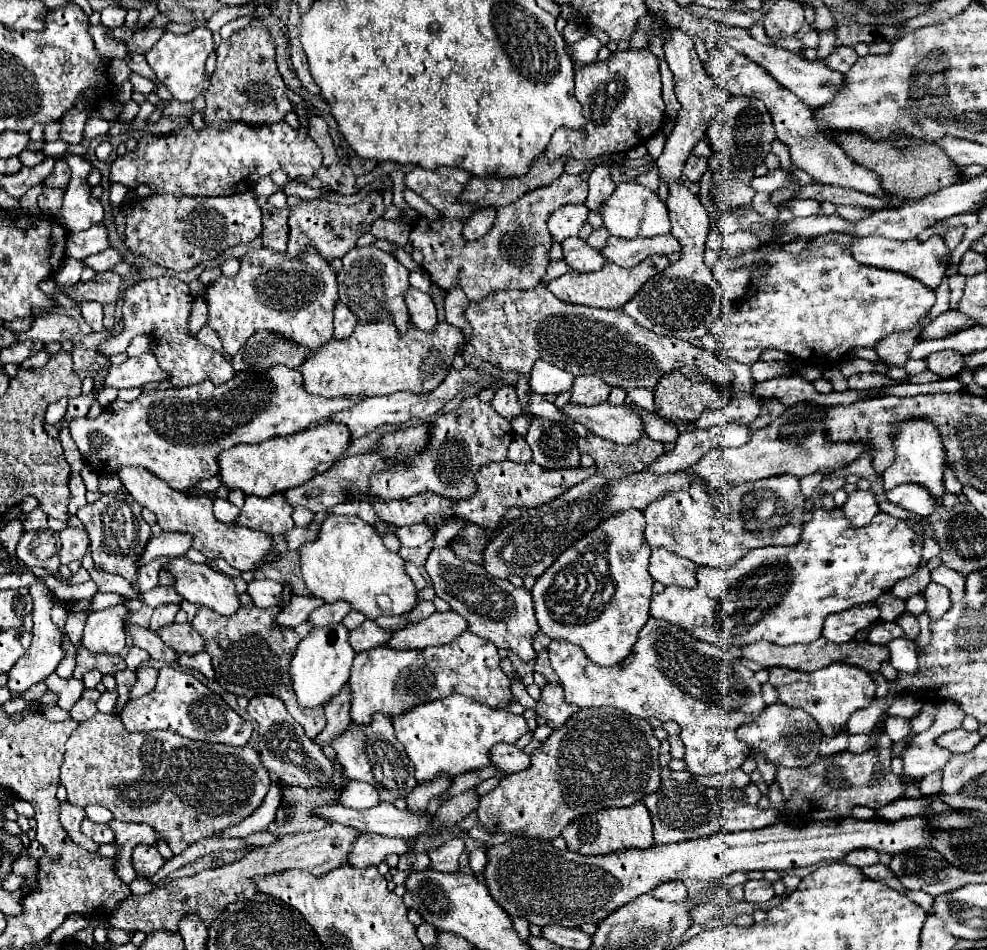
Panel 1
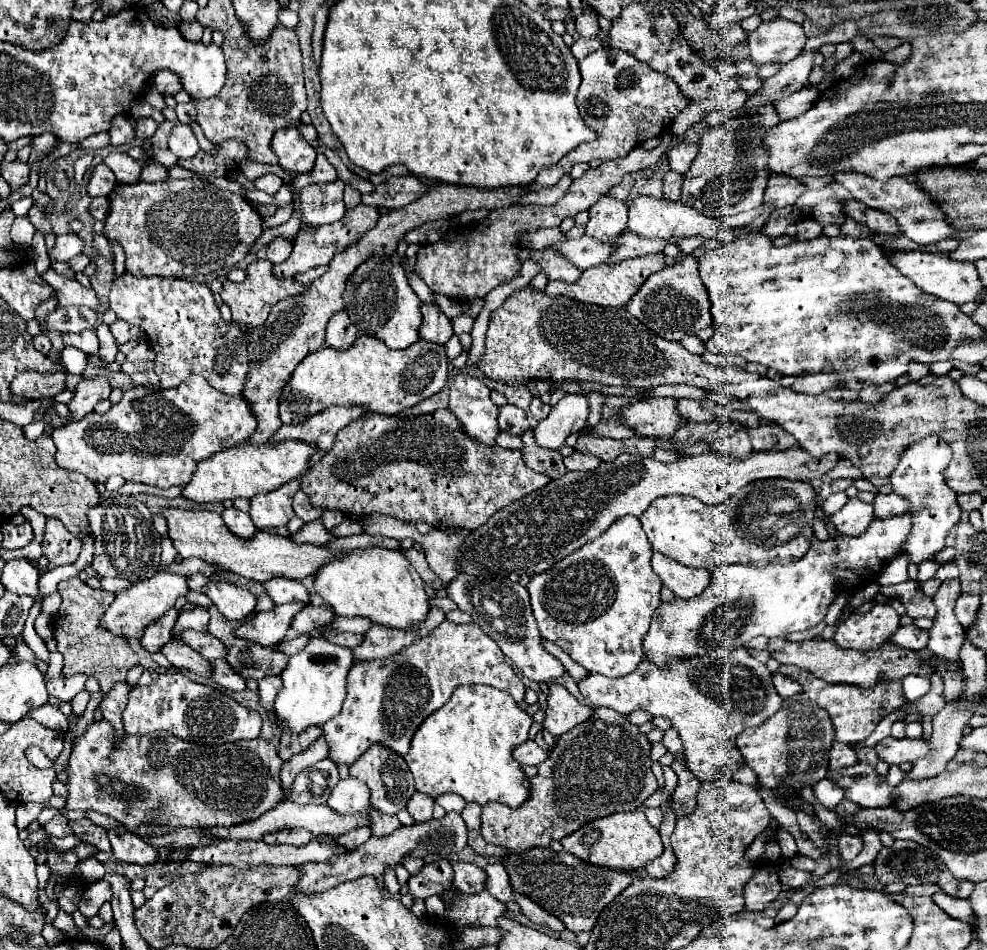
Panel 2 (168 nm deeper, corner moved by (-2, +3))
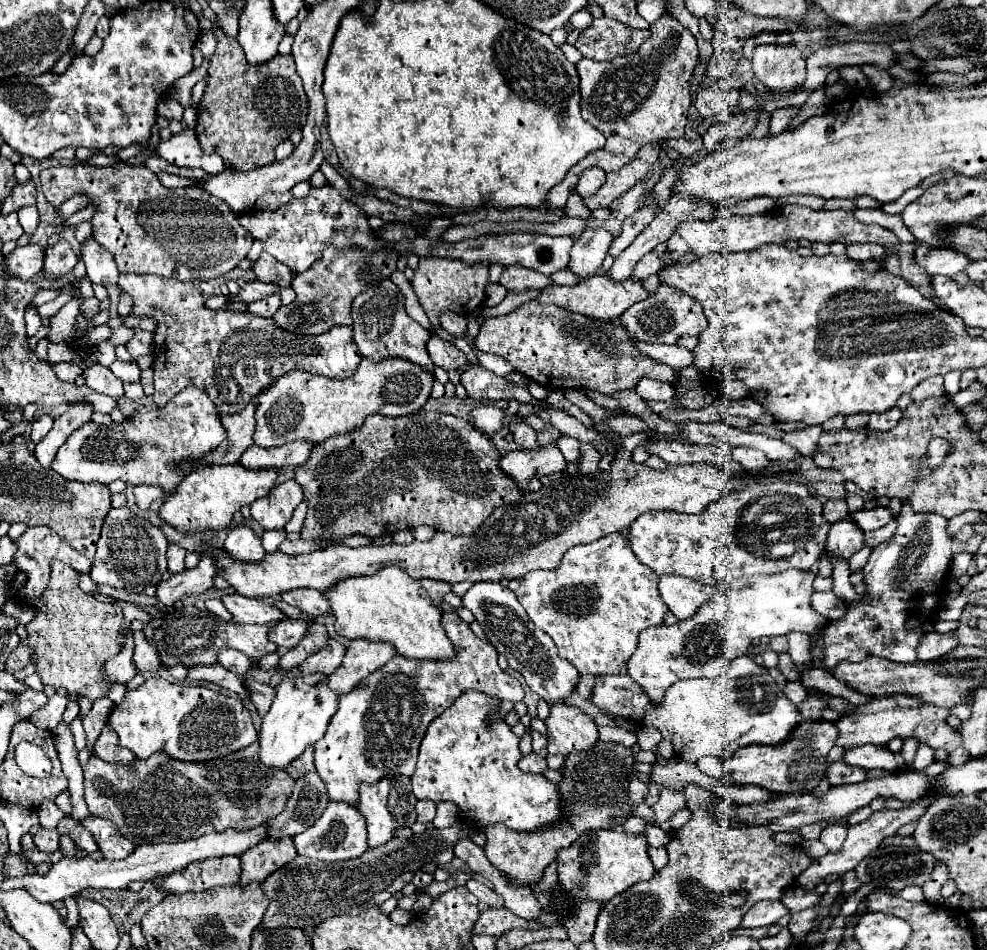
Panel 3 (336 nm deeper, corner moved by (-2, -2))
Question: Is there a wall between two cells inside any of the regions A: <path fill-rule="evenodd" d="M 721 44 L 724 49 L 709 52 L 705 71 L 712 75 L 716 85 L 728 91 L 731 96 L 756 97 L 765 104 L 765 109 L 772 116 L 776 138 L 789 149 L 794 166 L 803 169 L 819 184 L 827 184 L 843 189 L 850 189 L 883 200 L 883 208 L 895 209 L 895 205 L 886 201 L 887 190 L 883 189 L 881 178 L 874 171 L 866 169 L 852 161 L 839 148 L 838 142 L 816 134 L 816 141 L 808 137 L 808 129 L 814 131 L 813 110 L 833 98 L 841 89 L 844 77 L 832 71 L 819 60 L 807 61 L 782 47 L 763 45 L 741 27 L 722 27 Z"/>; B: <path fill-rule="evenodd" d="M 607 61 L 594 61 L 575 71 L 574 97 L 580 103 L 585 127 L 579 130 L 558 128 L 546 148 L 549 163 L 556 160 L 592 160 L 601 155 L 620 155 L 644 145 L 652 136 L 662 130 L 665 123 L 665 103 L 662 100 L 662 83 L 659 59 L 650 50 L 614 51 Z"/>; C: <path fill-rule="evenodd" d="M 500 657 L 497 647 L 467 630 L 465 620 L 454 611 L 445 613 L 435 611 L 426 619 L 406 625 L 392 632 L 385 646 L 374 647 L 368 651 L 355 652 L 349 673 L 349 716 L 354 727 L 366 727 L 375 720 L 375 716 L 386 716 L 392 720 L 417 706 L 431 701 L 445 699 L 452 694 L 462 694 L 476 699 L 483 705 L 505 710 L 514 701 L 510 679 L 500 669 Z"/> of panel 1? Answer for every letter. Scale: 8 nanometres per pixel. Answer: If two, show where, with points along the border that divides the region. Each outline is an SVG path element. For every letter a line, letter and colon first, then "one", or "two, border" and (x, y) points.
A: two, border (723, 44), (727, 44), (751, 58), (774, 79), (813, 109)
B: one
C: two, border (467, 630), (462, 631), (445, 644), (426, 646), (419, 649), (395, 649), (385, 646)

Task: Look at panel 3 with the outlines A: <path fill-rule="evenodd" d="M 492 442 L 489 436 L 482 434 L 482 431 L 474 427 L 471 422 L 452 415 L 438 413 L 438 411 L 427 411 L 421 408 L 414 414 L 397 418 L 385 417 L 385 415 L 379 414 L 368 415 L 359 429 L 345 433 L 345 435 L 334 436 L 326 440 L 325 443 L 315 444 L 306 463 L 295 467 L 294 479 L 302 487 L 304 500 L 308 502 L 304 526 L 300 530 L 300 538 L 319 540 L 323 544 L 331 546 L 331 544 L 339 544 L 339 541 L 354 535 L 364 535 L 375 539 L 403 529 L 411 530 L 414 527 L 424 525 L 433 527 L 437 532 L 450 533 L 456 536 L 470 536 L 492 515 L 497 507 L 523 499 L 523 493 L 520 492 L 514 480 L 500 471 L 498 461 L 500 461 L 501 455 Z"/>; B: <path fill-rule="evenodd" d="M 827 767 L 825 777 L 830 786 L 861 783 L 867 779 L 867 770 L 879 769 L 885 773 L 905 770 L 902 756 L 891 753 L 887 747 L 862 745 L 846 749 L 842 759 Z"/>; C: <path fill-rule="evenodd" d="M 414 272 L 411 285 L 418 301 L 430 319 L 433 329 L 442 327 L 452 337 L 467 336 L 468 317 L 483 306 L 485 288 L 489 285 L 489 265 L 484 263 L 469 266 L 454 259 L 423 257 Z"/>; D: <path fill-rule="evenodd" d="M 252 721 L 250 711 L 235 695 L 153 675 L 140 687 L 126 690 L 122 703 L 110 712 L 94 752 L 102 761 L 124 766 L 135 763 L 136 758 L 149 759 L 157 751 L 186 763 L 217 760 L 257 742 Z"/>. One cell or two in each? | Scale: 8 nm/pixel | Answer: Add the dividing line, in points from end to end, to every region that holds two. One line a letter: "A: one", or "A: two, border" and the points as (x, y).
A: one
B: two, border (840, 760), (853, 766), (866, 770)
C: two, border (467, 317), (462, 314), (446, 311), (439, 317), (441, 326)
D: two, border (108, 724), (117, 737), (118, 742), (136, 757)

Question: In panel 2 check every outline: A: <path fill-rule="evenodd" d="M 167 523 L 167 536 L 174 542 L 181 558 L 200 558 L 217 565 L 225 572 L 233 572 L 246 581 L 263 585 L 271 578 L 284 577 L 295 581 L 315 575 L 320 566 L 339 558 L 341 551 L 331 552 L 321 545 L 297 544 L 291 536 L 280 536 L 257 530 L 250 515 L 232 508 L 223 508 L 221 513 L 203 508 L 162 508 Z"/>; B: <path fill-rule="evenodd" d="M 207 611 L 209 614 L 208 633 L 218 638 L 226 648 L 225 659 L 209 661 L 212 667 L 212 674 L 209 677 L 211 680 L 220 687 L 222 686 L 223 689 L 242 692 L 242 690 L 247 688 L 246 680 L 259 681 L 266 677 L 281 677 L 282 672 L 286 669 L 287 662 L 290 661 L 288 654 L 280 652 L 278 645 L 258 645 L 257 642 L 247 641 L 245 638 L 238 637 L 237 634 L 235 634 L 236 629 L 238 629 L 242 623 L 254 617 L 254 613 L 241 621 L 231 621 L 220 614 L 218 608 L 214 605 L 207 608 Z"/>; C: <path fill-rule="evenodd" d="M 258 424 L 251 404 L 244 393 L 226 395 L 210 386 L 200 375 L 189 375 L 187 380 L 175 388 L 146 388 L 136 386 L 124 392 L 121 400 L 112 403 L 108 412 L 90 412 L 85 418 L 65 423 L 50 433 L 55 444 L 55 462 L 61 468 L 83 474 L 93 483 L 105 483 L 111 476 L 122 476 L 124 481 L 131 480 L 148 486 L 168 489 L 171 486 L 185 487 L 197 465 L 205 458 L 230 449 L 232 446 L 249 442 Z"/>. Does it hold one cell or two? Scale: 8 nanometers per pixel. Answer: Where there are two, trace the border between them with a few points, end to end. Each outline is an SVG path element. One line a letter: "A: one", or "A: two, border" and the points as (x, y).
A: two, border (221, 513), (220, 515), (225, 525), (240, 537), (250, 537), (257, 532)
B: two, border (225, 659), (228, 665), (245, 681)
C: one

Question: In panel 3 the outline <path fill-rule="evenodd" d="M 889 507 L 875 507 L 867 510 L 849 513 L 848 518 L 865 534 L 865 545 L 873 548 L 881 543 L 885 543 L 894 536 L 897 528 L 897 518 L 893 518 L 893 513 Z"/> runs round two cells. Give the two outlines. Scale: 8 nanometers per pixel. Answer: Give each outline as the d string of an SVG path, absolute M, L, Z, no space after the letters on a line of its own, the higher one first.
M875 507L867 510L856 511L849 513L848 518L852 519L854 523L866 534L869 531L874 531L883 525L887 525L893 518L893 513L890 512L889 507Z
M892 518L892 520L887 524L883 525L874 531L869 531L865 534L865 545L873 548L881 543L885 543L888 539L894 536L897 528L897 518Z

